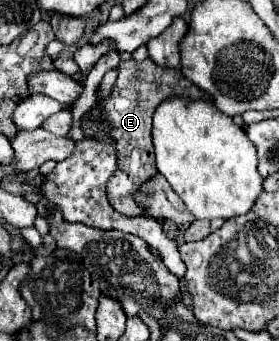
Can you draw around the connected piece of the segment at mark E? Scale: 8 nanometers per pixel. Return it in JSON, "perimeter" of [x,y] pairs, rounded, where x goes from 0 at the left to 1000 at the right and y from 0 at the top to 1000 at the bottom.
{"perimeter":[[[480,173],[437,179],[423,202],[423,232],[380,290],[344,273],[337,320],[358,320],[358,343],[308,331],[294,349],[294,384],[308,402],[344,408],[358,384],[373,384],[423,455],[423,501],[387,525],[380,572],[394,601],[452,630],[452,636],[530,636],[530,619],[480,589],[487,560],[509,537],[538,531],[566,501],[552,478],[552,425],[545,425],[545,337],[566,302],[595,284],[695,284],[695,290],[753,290],[731,267],[717,267],[695,243],[681,243],[645,202],[566,196],[545,173],[487,185]]]}

